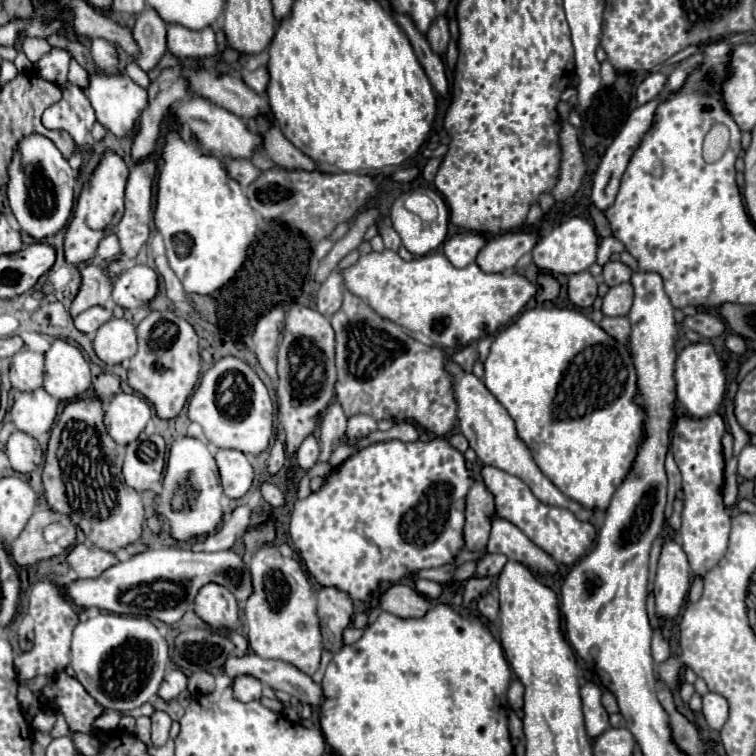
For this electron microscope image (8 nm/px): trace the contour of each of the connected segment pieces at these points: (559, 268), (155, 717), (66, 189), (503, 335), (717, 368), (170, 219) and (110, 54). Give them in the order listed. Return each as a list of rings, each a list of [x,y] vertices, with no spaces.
[[[564,216],[558,228],[548,232],[540,238],[540,242],[532,250],[532,260],[540,270],[548,270],[554,274],[576,274],[588,270],[596,262],[596,248],[598,236],[589,219],[581,217]]]
[[[156,710],[152,716],[152,744],[154,746],[164,746],[166,740],[168,740],[168,730],[170,730],[170,724],[172,724],[172,718],[162,712],[162,710]]]
[[[42,134],[24,136],[18,144],[18,154],[26,178],[24,182],[8,182],[8,202],[20,228],[32,238],[42,240],[46,236],[56,234],[68,224],[74,206],[76,178],[68,160],[62,156],[56,144]]]
[[[539,305],[532,308],[532,310],[526,310],[514,324],[510,324],[506,330],[498,332],[498,336],[494,338],[494,342],[490,346],[490,354],[484,360],[484,384],[496,396],[496,400],[508,410],[508,414],[514,418],[518,438],[530,448],[530,452],[532,452],[538,468],[542,470],[542,474],[548,476],[552,480],[552,484],[556,484],[556,488],[566,498],[582,504],[586,510],[590,510],[590,512],[596,512],[596,510],[606,512],[616,488],[624,482],[624,478],[632,470],[636,454],[640,450],[640,444],[646,438],[646,428],[644,426],[646,426],[648,416],[646,416],[646,408],[634,402],[634,398],[638,396],[638,376],[636,376],[636,368],[632,364],[628,348],[624,344],[616,342],[612,336],[608,336],[598,324],[594,324],[590,318],[586,318],[584,314],[580,314],[580,311],[575,308],[553,306],[550,309],[550,306],[541,308],[541,305]]]
[[[710,342],[688,344],[678,354],[676,368],[674,368],[674,380],[676,380],[676,398],[690,416],[702,418],[702,416],[714,414],[720,408],[724,400],[724,392],[726,392],[726,374],[724,374],[722,360],[718,358]]]
[[[170,130],[164,136],[154,224],[164,238],[170,268],[180,278],[188,294],[212,294],[214,290],[222,288],[244,264],[246,248],[256,236],[256,212],[252,210],[242,186],[228,176],[224,162],[216,154],[202,150],[196,138],[184,140],[178,130]]]
[[[94,38],[90,50],[92,50],[92,58],[94,58],[94,64],[98,70],[114,70],[116,68],[118,54],[116,54],[114,44],[110,44],[108,40],[102,40],[102,38]]]

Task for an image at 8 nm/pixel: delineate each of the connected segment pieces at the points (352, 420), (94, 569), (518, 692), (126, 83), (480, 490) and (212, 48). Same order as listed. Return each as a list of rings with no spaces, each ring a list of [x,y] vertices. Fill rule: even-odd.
[[[354,414],[348,418],[348,430],[346,430],[346,436],[348,436],[348,442],[354,444],[356,438],[360,436],[366,436],[368,432],[376,430],[376,420],[368,414]]]
[[[76,544],[68,554],[70,568],[84,580],[98,578],[106,568],[118,564],[116,554],[106,550],[88,550],[84,544]]]
[[[512,680],[510,688],[508,688],[508,704],[514,710],[522,706],[522,684],[518,680]]]
[[[88,74],[88,86],[84,88],[84,94],[96,112],[96,120],[118,138],[132,132],[134,122],[142,114],[142,108],[146,108],[148,104],[146,90],[134,84],[126,74]]]
[[[474,482],[466,498],[464,540],[468,550],[480,550],[488,544],[494,518],[496,518],[494,496],[488,492],[484,482]]]
[[[168,24],[168,50],[178,58],[204,58],[218,52],[214,28],[190,30],[180,24]]]

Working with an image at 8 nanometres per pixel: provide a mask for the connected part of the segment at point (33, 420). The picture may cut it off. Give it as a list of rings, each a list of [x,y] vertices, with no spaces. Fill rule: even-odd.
[[[44,388],[20,392],[14,406],[10,408],[10,416],[16,428],[30,436],[40,436],[48,432],[56,420],[56,412],[58,400],[50,396]]]

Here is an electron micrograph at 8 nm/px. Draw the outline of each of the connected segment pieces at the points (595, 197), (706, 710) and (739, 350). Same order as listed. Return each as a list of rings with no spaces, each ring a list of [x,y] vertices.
[[[652,100],[650,104],[644,104],[644,106],[636,108],[636,110],[630,114],[630,120],[626,120],[622,132],[620,132],[620,134],[614,138],[614,142],[608,146],[608,150],[606,150],[606,154],[604,154],[600,166],[598,166],[596,174],[594,174],[594,186],[592,186],[592,202],[594,202],[594,206],[596,206],[598,210],[606,212],[606,210],[614,204],[616,194],[618,194],[618,186],[620,186],[620,178],[622,178],[622,174],[624,174],[624,170],[626,170],[626,164],[628,164],[634,148],[638,148],[642,136],[646,134],[646,128],[650,128],[650,120],[652,120],[652,116],[654,116],[654,104],[658,104],[658,100]]]
[[[708,692],[702,696],[702,714],[706,718],[706,722],[714,728],[714,730],[722,730],[722,726],[728,720],[730,714],[730,706],[728,700],[722,694],[716,692]]]
[[[728,334],[728,336],[726,336],[726,348],[728,348],[732,354],[744,354],[744,352],[746,352],[746,342],[744,342],[744,338],[740,338],[738,334]]]

